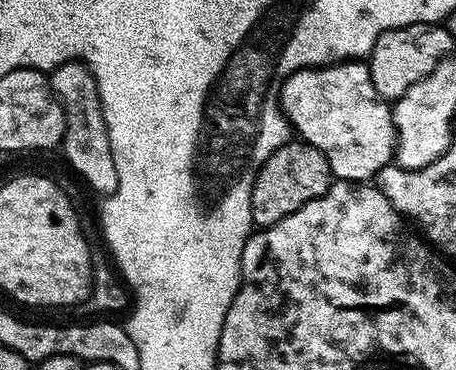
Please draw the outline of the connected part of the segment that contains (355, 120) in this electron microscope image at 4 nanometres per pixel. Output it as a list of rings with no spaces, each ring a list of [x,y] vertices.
[[[348,60],[341,64],[328,64],[325,68],[301,68],[282,83],[280,103],[291,129],[328,158],[330,171],[339,180],[369,181],[377,177],[385,164],[395,159],[394,114],[391,105],[383,100],[372,82],[369,63]]]

